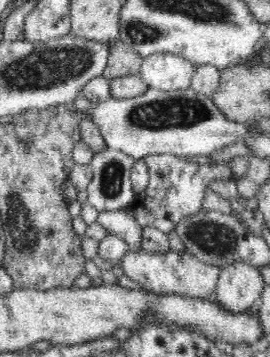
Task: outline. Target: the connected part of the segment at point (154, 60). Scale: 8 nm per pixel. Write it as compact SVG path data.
M154 53L143 57L138 75L148 88L166 92L191 86L195 65L172 53Z

